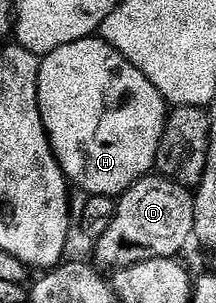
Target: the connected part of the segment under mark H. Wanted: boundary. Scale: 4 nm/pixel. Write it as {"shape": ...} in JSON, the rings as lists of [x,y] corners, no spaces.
{"shape":[[[91,37],[80,41],[72,41],[68,45],[60,45],[60,49],[56,49],[52,53],[41,56],[38,65],[38,104],[44,121],[44,129],[50,134],[50,144],[54,150],[54,156],[58,159],[58,164],[62,167],[62,172],[66,174],[67,180],[75,188],[78,186],[80,190],[86,191],[87,196],[112,195],[121,197],[132,184],[155,170],[160,141],[164,137],[164,129],[168,118],[166,98],[162,96],[160,89],[156,89],[156,85],[152,85],[152,81],[148,81],[148,77],[144,77],[144,73],[140,73],[140,69],[136,69],[136,65],[132,65],[132,61],[125,59],[116,48],[108,45],[105,39]]]}

